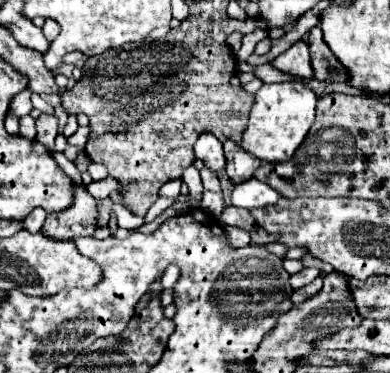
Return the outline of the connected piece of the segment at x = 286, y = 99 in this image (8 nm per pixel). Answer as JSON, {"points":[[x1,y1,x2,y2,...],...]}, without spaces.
{"points":[[296,82,264,84,256,92,256,100,250,110,252,114,242,134,242,148,266,162,284,162,286,158,292,158,294,150,302,144,304,136,314,124,316,102,318,102,316,94,308,90,304,84]]}

